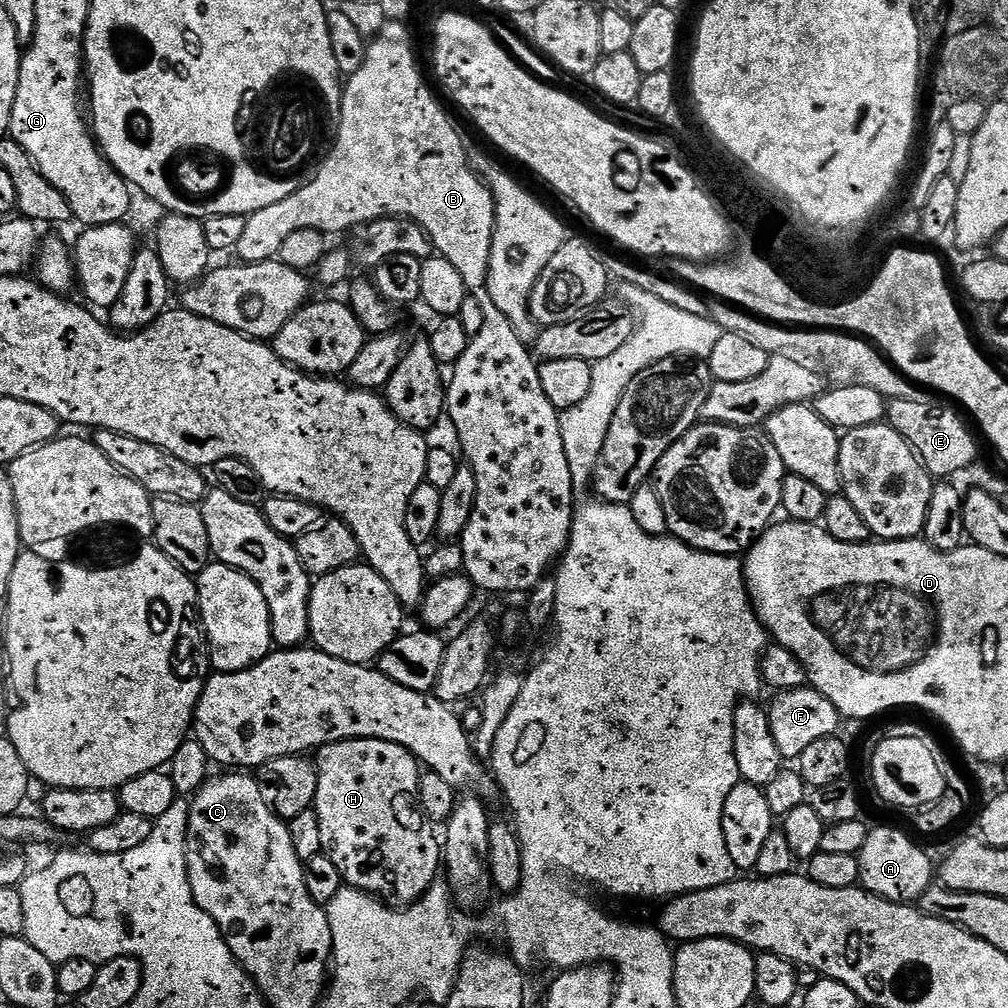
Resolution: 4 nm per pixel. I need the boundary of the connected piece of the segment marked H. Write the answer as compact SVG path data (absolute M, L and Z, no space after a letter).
M339 740L336 744L325 744L319 749L315 757L316 773L318 774L318 790L316 791L316 803L314 811L318 818L318 831L321 835L320 850L323 855L338 866L338 874L342 874L345 885L356 888L359 892L367 892L368 895L379 898L389 906L407 906L415 904L418 900L423 900L428 893L431 884L437 883L436 871L442 868L442 844L432 831L433 825L424 814L424 809L420 807L420 774L421 765L415 756L411 756L406 749L397 744L382 742L381 740Z

